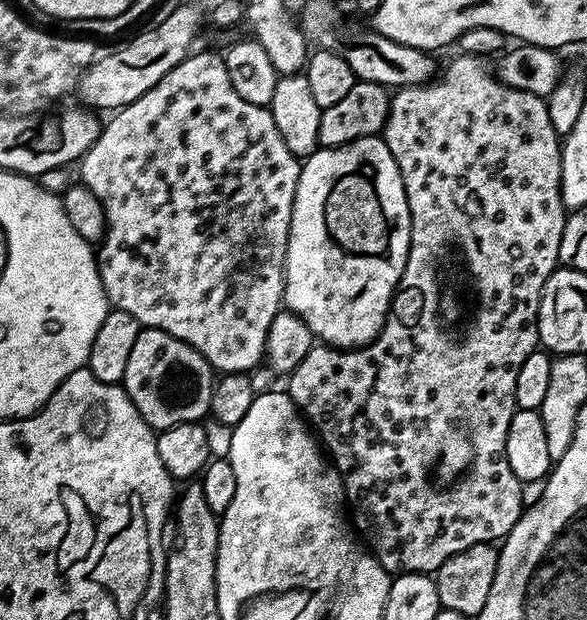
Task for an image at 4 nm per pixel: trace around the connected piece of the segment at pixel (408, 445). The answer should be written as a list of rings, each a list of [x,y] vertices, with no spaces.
[[[457,54],[457,57],[446,68],[445,66],[442,67],[439,75],[428,83],[407,85],[405,88],[398,88],[392,93],[389,101],[389,117],[383,129],[383,138],[387,142],[387,150],[391,150],[391,158],[395,158],[395,162],[399,166],[399,174],[403,178],[403,186],[407,194],[407,206],[411,214],[411,242],[409,243],[409,253],[407,254],[407,266],[403,270],[401,280],[397,283],[397,293],[393,295],[393,304],[389,308],[385,325],[383,325],[380,334],[375,340],[369,344],[364,344],[362,348],[330,348],[327,344],[320,342],[314,343],[313,348],[307,354],[307,358],[303,358],[303,362],[299,362],[299,366],[295,366],[295,370],[288,373],[287,376],[287,380],[289,380],[287,391],[290,398],[297,403],[297,411],[311,425],[312,431],[319,437],[328,459],[341,476],[341,481],[345,487],[347,508],[351,513],[351,523],[354,529],[359,533],[360,539],[364,541],[369,551],[376,556],[377,561],[390,574],[400,574],[402,572],[436,573],[437,569],[443,566],[443,562],[447,562],[447,558],[451,558],[455,554],[467,550],[467,546],[497,542],[508,536],[509,531],[513,529],[515,522],[520,518],[523,511],[523,503],[521,504],[523,481],[515,478],[515,474],[507,462],[507,426],[511,426],[513,413],[518,409],[517,403],[515,402],[515,378],[519,378],[519,366],[523,366],[523,362],[527,362],[529,355],[532,352],[538,351],[539,348],[537,315],[539,314],[539,306],[541,305],[543,286],[547,282],[550,274],[559,266],[559,242],[563,238],[563,226],[567,219],[567,209],[561,200],[562,141],[558,137],[555,126],[551,126],[551,114],[549,113],[548,103],[542,97],[531,94],[527,90],[515,90],[511,86],[504,84],[502,80],[497,79],[496,75],[494,75],[494,65],[489,63],[490,61],[484,56]]]

